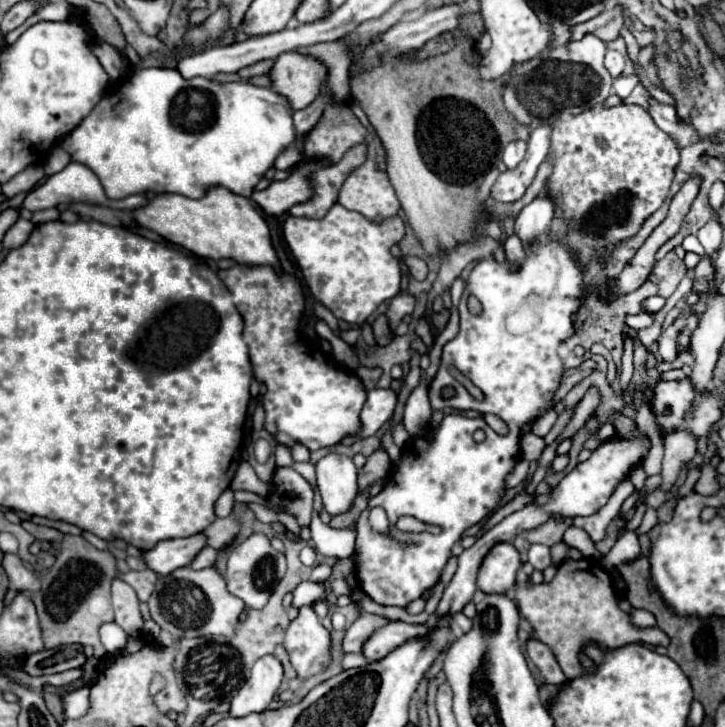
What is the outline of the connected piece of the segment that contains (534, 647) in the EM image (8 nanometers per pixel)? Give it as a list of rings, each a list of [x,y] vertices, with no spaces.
[[[530,638],[526,642],[526,652],[530,654],[530,660],[540,668],[546,682],[550,682],[550,684],[564,684],[566,682],[566,678],[564,678],[558,662],[556,662],[552,650],[546,644]]]

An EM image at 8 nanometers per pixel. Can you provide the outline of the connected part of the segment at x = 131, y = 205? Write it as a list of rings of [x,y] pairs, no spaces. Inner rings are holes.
[[[70,162],[64,170],[60,170],[58,174],[52,174],[46,182],[42,182],[40,186],[36,186],[34,190],[30,190],[24,198],[24,208],[28,208],[30,212],[36,212],[36,210],[44,210],[44,208],[52,208],[52,206],[58,206],[60,202],[96,202],[96,204],[102,204],[102,206],[112,206],[112,208],[118,208],[118,210],[134,210],[134,208],[140,208],[146,204],[146,196],[142,194],[132,194],[132,196],[126,196],[126,198],[120,198],[120,200],[112,200],[106,196],[100,180],[96,178],[96,174],[86,168],[84,164],[80,162]]]

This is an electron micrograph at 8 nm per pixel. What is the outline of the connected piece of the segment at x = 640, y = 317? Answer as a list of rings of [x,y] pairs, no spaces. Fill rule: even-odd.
[[[636,314],[636,316],[628,316],[628,326],[634,328],[634,330],[640,330],[640,328],[648,328],[652,326],[652,316],[650,314]]]

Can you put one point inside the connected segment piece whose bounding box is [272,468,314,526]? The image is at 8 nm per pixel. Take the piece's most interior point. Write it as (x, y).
(299, 494)

